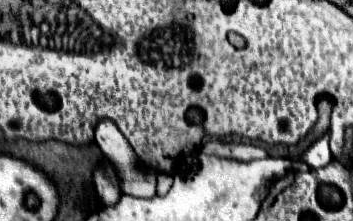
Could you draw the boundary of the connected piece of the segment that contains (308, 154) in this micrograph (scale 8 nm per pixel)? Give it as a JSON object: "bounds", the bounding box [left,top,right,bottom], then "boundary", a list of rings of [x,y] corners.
{"bounds":[304,138,332,166],"boundary":[[[328,138],[316,140],[306,152],[304,152],[304,162],[308,166],[326,166],[332,162],[332,152],[328,148]]]}

